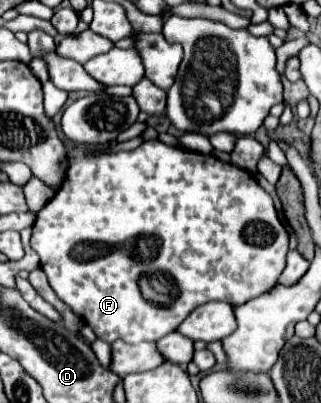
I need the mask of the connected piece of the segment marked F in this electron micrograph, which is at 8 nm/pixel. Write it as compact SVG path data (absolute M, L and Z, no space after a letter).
M145 140L141 146L129 152L111 152L109 148L101 146L73 148L69 152L69 168L65 172L63 184L59 186L57 194L41 208L41 212L37 212L37 220L33 224L31 234L31 248L39 254L41 268L47 274L55 294L95 330L97 338L109 344L117 338L129 344L139 344L145 340L155 342L177 330L177 326L201 304L207 304L211 300L225 300L233 306L239 306L271 290L283 272L285 256L289 250L289 234L277 216L273 198L257 184L257 180L247 170L229 162L221 162L211 154L199 154L179 146L167 146L161 140Z

